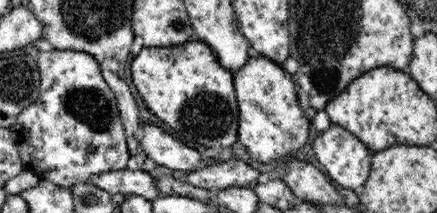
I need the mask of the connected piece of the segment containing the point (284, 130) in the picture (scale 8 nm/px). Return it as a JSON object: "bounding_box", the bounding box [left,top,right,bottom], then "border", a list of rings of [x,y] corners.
{"bounding_box":[233,55,312,166],"border":[[[261,55],[256,58],[250,57],[247,63],[236,74],[233,74],[233,87],[239,110],[237,141],[245,146],[250,158],[259,162],[259,164],[275,166],[284,159],[292,158],[307,143],[312,115],[309,110],[302,109],[299,106],[297,83],[291,74],[283,70],[281,65]]]}

